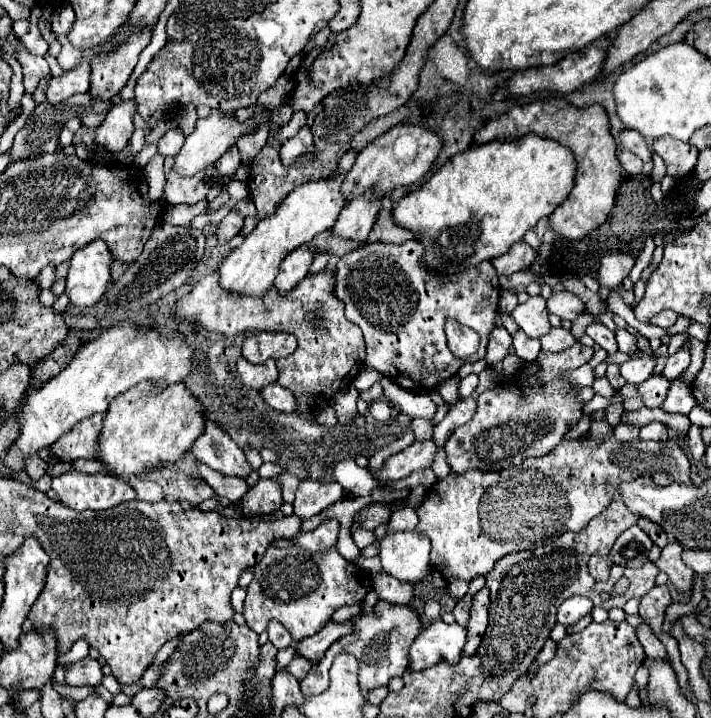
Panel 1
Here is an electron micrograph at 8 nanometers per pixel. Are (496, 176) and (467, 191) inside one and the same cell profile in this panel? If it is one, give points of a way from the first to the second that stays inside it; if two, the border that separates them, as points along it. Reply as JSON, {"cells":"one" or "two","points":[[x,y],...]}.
{"cells":"one","points":[[480,179]]}

